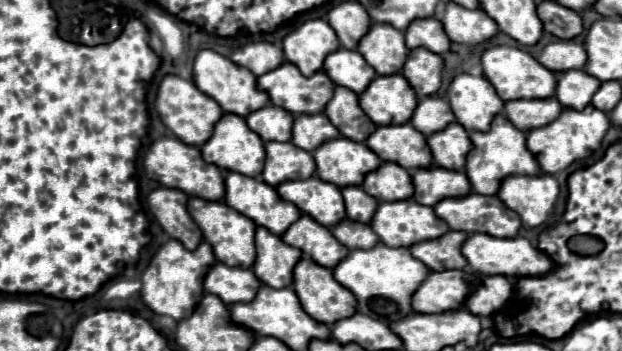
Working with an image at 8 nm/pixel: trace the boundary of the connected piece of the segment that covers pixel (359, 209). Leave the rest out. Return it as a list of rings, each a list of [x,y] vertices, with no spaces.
[[[360,186],[344,188],[342,196],[344,196],[344,202],[346,202],[346,212],[348,212],[350,220],[364,222],[364,224],[372,222],[372,216],[374,216],[374,212],[378,208],[376,198],[368,196]]]

